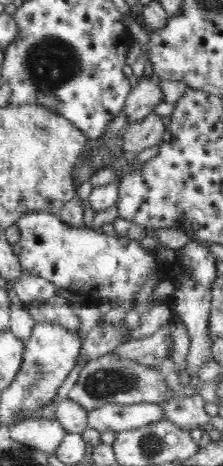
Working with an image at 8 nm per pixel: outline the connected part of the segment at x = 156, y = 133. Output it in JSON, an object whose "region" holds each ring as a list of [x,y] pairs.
{"region":[[[151,112],[143,120],[133,122],[123,129],[120,136],[123,150],[135,154],[145,150],[145,148],[157,146],[164,135],[165,129],[166,126],[163,125],[162,117]]]}

